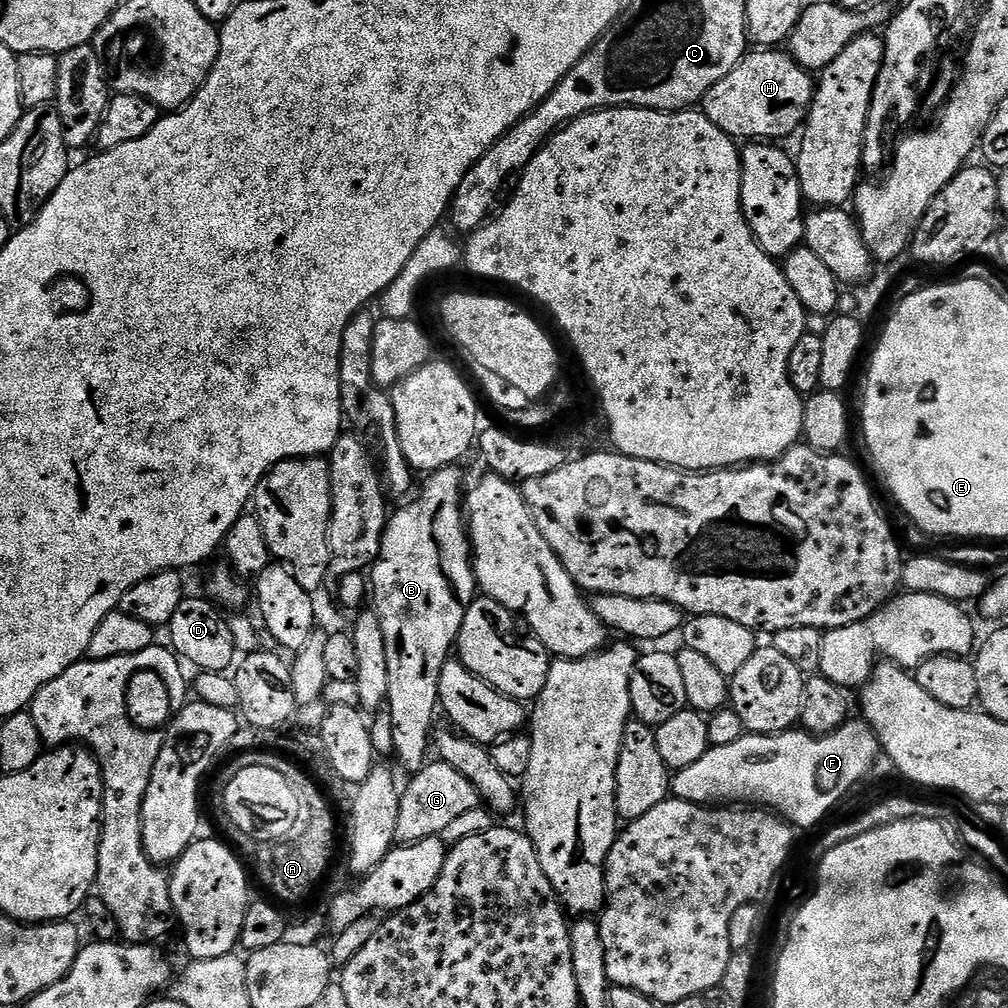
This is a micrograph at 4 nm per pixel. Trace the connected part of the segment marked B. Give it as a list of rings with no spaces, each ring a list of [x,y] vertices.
[[[456,466],[451,468],[439,468],[437,472],[429,472],[423,477],[424,485],[421,486],[420,493],[418,493],[418,488],[415,495],[407,501],[409,504],[406,505],[405,508],[400,508],[397,512],[395,509],[395,511],[389,515],[388,524],[384,528],[380,557],[376,559],[375,564],[373,564],[370,569],[370,604],[378,614],[378,622],[382,622],[382,638],[386,642],[386,674],[390,674],[386,711],[388,719],[392,721],[393,746],[395,748],[394,756],[395,759],[400,759],[401,766],[408,771],[408,774],[419,772],[425,764],[429,763],[430,741],[434,736],[434,723],[432,724],[432,719],[435,718],[436,712],[438,716],[438,705],[440,703],[442,666],[446,666],[450,657],[453,655],[456,640],[462,630],[462,618],[466,618],[466,610],[478,596],[476,572],[472,568],[472,546],[466,527],[466,483],[464,484],[464,476],[459,472],[460,470],[461,469]]]

